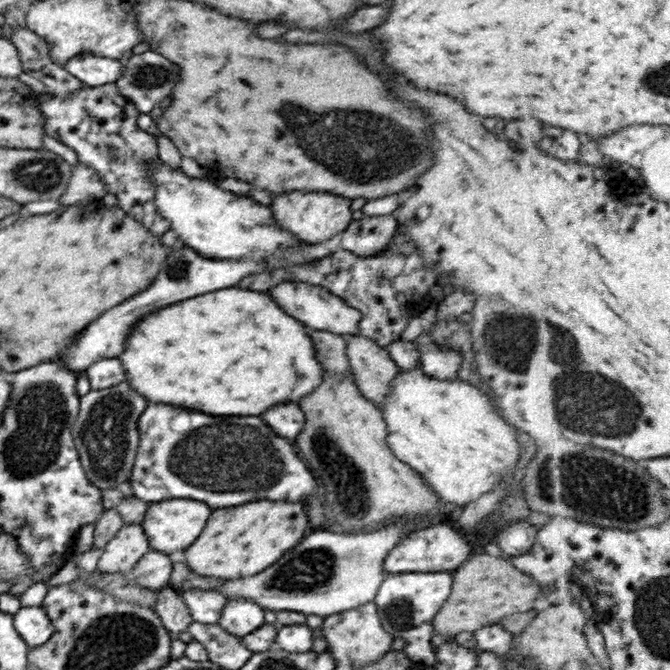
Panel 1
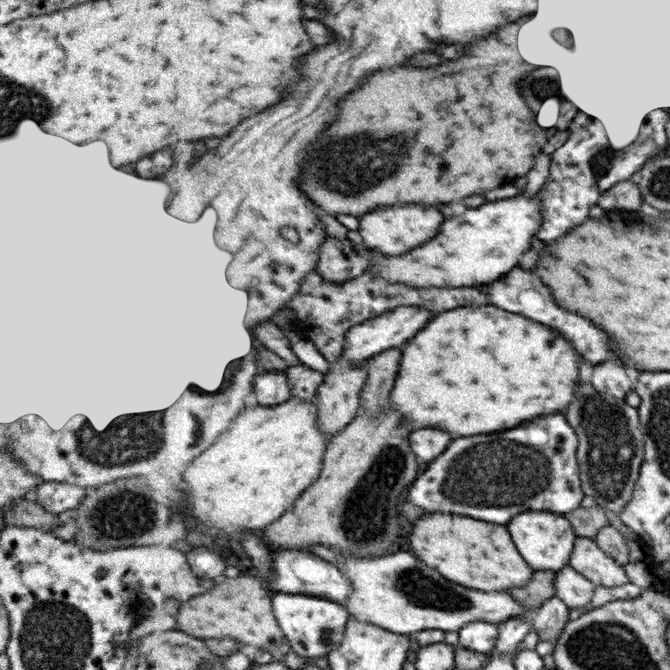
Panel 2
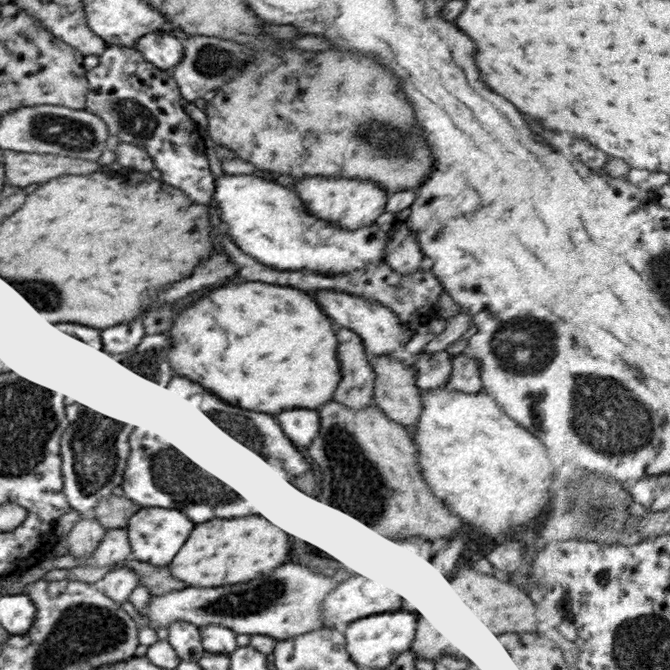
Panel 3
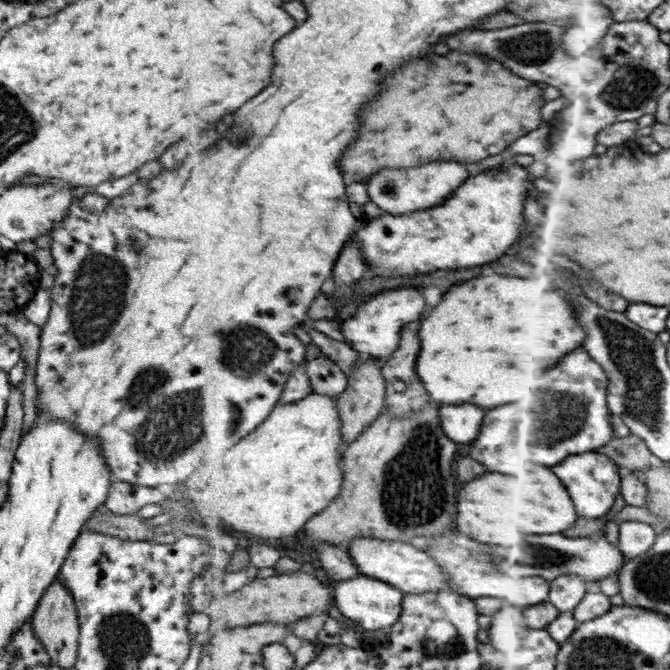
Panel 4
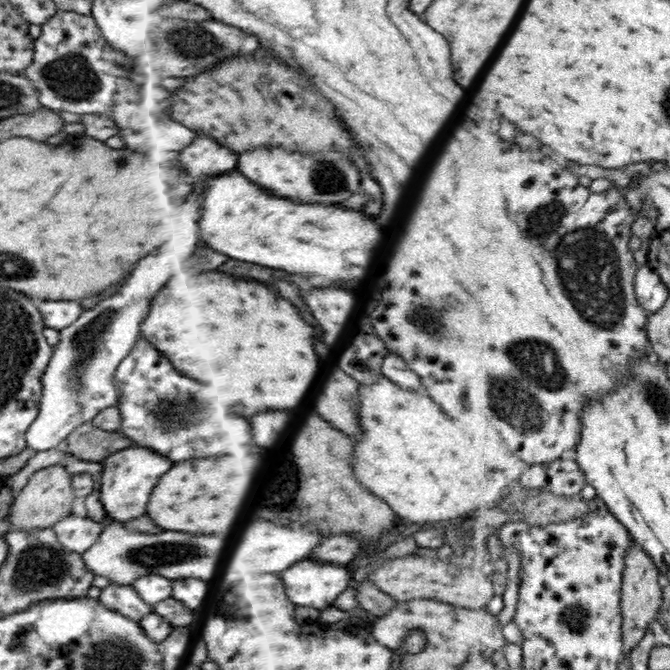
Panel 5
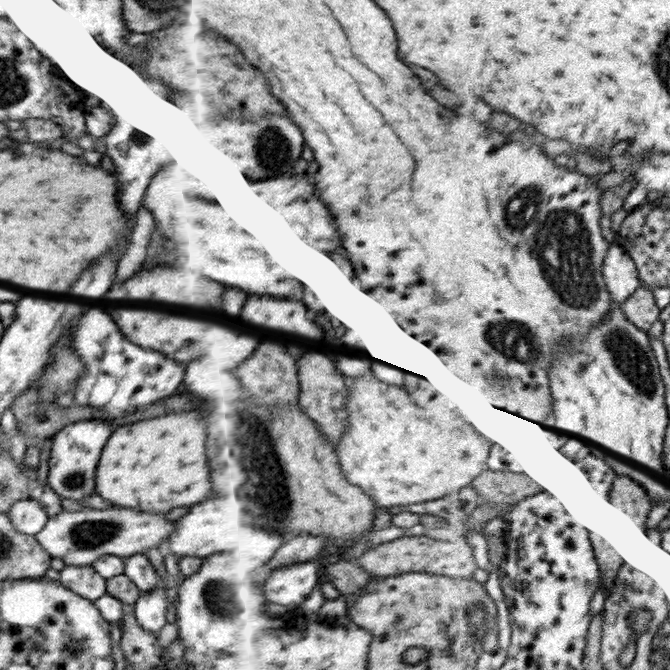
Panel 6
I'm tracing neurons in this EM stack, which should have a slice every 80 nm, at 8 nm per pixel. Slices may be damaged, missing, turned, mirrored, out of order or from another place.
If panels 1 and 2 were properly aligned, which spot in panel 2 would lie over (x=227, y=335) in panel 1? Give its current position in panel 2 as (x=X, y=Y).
(x=488, y=351)

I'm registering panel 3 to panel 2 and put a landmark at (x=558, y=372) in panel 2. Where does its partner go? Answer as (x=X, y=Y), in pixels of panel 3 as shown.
(x=174, y=337)

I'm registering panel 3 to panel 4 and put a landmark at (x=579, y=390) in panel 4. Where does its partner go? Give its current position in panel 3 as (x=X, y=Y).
(x=163, y=448)

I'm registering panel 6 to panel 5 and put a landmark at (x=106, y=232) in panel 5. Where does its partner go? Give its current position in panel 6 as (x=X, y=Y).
(x=49, y=231)

